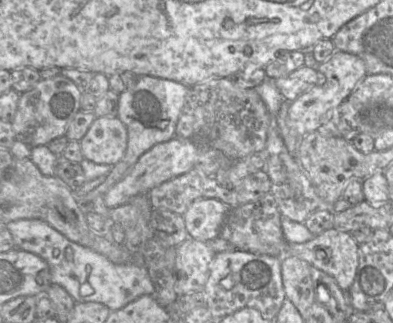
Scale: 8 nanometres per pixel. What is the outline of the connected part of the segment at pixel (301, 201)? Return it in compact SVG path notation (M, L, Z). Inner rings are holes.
M276 117L268 130L265 148L256 153L264 161L264 172L271 181L270 193L274 196L281 216L302 223L314 212L321 210L330 210L332 205L327 205L322 198L315 192L307 175L303 171L298 161L288 152L276 124Z

